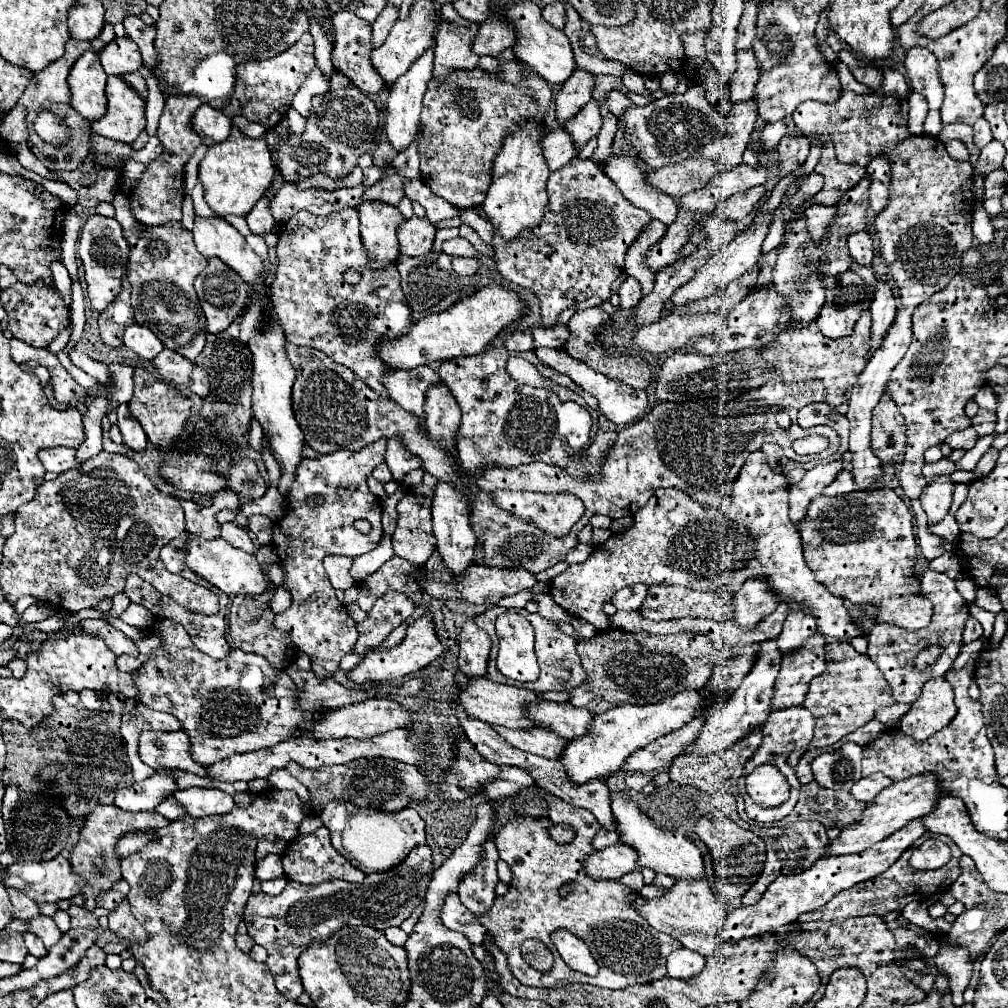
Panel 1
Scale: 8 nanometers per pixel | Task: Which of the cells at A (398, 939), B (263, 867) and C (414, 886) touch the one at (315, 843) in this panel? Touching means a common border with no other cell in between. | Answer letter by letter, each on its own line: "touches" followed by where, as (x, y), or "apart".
A: apart
B: touches (281, 865)
C: touches (328, 880)

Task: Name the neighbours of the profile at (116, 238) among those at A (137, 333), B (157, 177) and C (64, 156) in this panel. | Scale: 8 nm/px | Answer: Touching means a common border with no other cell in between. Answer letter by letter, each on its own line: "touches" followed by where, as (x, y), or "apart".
A: apart
B: apart
C: apart

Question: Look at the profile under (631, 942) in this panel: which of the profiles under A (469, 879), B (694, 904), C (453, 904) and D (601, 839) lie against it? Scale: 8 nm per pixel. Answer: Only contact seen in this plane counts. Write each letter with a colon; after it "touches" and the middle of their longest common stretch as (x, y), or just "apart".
A: touches (496, 848)
B: touches (652, 926)
C: touches (481, 924)
D: touches (593, 838)

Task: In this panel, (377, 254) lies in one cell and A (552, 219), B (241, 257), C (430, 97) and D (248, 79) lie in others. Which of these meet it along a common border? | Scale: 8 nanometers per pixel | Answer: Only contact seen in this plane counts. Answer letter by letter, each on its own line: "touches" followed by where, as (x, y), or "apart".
A: apart
B: apart
C: apart
D: apart

